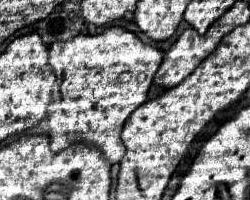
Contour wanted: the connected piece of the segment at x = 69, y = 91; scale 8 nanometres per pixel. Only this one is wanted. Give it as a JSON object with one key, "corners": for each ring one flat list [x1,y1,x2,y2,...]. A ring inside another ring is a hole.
{"corners":[[108,27,98,35,76,35,74,39,66,41,60,53,50,57,50,65,56,77,50,93,50,103,44,115,44,118,48,116,50,125,50,149,54,153,60,153,72,143,84,143,100,149,108,163,120,163,120,159,124,157,124,145,120,139,122,127,126,119,146,101,148,89,160,63,162,63,160,49,142,43,134,33,122,27]]}

